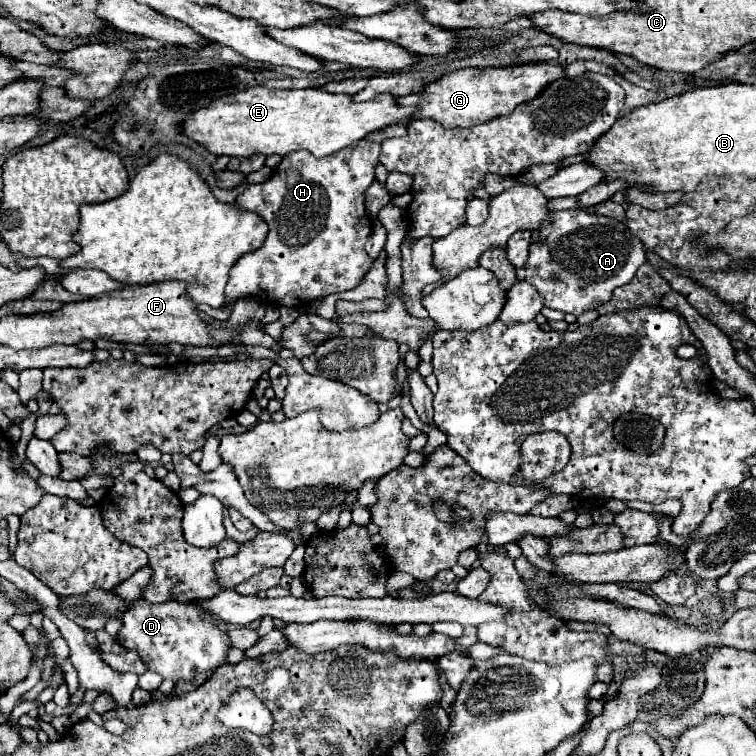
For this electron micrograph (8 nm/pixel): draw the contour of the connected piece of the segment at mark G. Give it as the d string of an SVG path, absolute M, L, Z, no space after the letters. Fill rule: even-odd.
M534 63L514 67L486 67L486 69L458 69L442 75L438 81L428 83L422 93L400 97L404 105L416 105L416 119L428 117L442 121L446 127L470 127L478 121L494 119L496 115L512 113L520 103L536 99L548 83L564 77L566 71L560 63Z

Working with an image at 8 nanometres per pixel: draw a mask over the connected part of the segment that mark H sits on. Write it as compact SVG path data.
M368 139L356 141L340 149L336 155L320 159L314 157L310 151L294 151L292 155L286 155L282 159L282 163L274 169L268 181L250 185L242 195L238 195L236 205L240 205L246 211L254 211L262 219L266 219L270 231L264 245L258 251L242 255L232 267L226 285L226 303L232 303L236 297L256 295L268 305L272 305L274 299L278 301L276 305L298 307L302 303L316 301L326 295L348 291L360 285L374 263L364 251L364 245L372 230L364 203L365 191L374 183L374 167L380 163L378 157L380 143L372 143Z

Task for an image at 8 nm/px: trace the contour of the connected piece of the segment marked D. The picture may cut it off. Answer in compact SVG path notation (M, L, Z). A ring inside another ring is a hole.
M146 599L134 601L124 613L122 629L116 639L124 649L136 649L150 671L156 671L162 679L172 679L174 683L192 683L200 673L216 671L220 665L226 663L226 655L232 649L228 633L214 623L212 615L208 615L208 611L200 603L180 603L176 599L168 599L164 603L148 603Z

